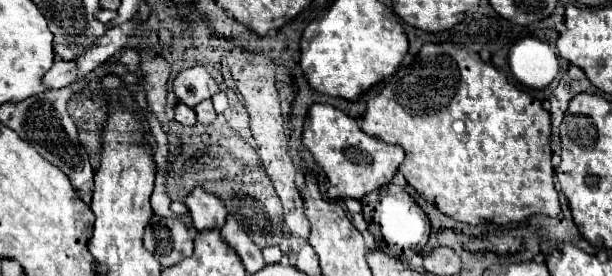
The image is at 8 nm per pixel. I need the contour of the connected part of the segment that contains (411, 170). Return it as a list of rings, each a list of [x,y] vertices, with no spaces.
[[[448,42],[448,44],[424,44],[422,50],[418,52],[418,56],[414,58],[414,62],[410,62],[408,66],[400,66],[396,70],[396,74],[392,76],[392,80],[384,86],[384,90],[368,102],[368,110],[362,118],[362,130],[368,136],[374,136],[382,142],[402,146],[404,152],[406,152],[406,158],[400,164],[400,172],[404,174],[406,182],[418,194],[422,194],[428,202],[434,202],[440,212],[444,212],[446,216],[450,216],[458,222],[470,225],[480,225],[484,222],[508,224],[508,222],[524,220],[532,214],[546,214],[546,216],[558,216],[560,214],[558,192],[554,188],[554,168],[552,168],[552,162],[550,162],[550,158],[552,158],[552,150],[550,150],[550,114],[542,108],[540,100],[532,98],[524,90],[510,84],[504,72],[496,70],[492,64],[482,62],[478,58],[478,54],[474,54],[472,50],[466,50],[462,44],[452,44],[452,42]]]

